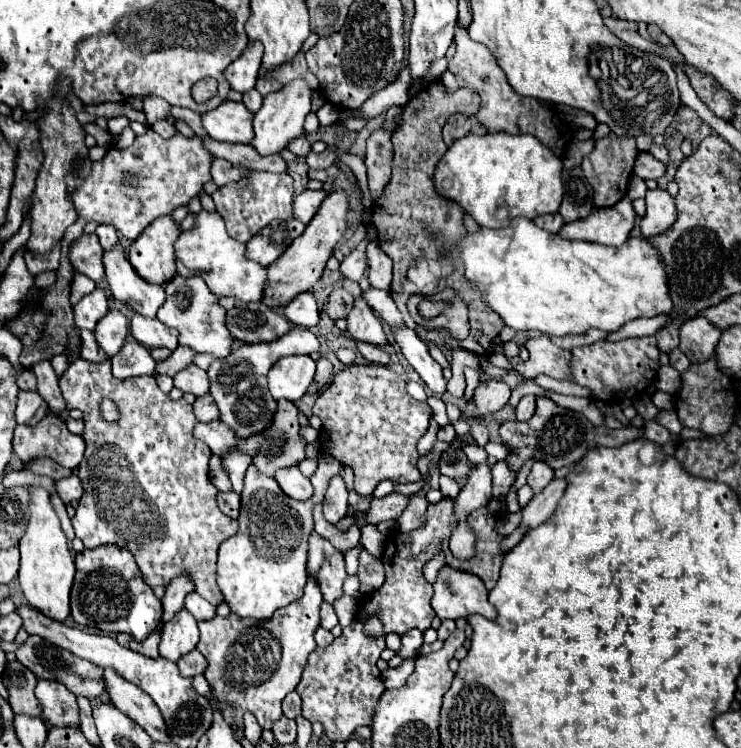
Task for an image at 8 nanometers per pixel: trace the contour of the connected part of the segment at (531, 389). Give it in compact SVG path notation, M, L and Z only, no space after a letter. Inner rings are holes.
M524 379L524 381L520 381L518 383L518 387L512 391L512 397L510 397L510 401L508 401L508 405L514 409L516 405L518 405L518 401L524 397L524 395L528 395L528 393L534 393L534 395L544 395L546 391L534 381L534 379Z

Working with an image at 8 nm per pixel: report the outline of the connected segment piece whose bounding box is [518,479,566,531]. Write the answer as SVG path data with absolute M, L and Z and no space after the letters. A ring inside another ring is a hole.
M552 479L546 489L538 495L532 497L532 501L522 509L522 521L520 521L520 529L534 529L538 525L542 525L556 509L562 493L564 493L564 479Z

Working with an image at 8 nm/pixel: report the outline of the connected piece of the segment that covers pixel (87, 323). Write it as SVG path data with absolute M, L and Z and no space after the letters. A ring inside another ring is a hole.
M96 287L74 305L74 325L78 329L94 329L96 323L108 313L108 295Z

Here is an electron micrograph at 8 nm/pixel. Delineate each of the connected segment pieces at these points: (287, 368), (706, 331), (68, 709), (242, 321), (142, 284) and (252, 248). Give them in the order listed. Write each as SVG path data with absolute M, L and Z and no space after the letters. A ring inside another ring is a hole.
M282 357L268 373L270 395L278 399L298 401L310 387L316 363L312 357Z
M694 317L686 321L680 329L680 345L692 363L702 363L714 355L714 349L720 341L722 329L706 321L706 317Z
M38 679L36 697L44 707L40 717L44 719L48 729L56 727L56 725L58 727L68 727L68 725L78 727L80 725L76 695L72 691L66 691L66 687L62 687L62 683Z
M238 301L236 307L226 313L226 327L236 339L244 343L262 343L262 341L276 341L282 335L286 335L290 331L290 321L276 309L266 307L264 303L240 303Z
M116 245L114 251L104 253L104 267L114 299L128 303L136 313L144 317L156 317L158 307L164 303L162 285L146 283L130 265L120 245Z
M298 219L272 221L264 227L262 233L254 235L254 239L248 241L246 257L268 267L286 251L286 247L298 235L302 235L302 231L304 231L304 225Z

